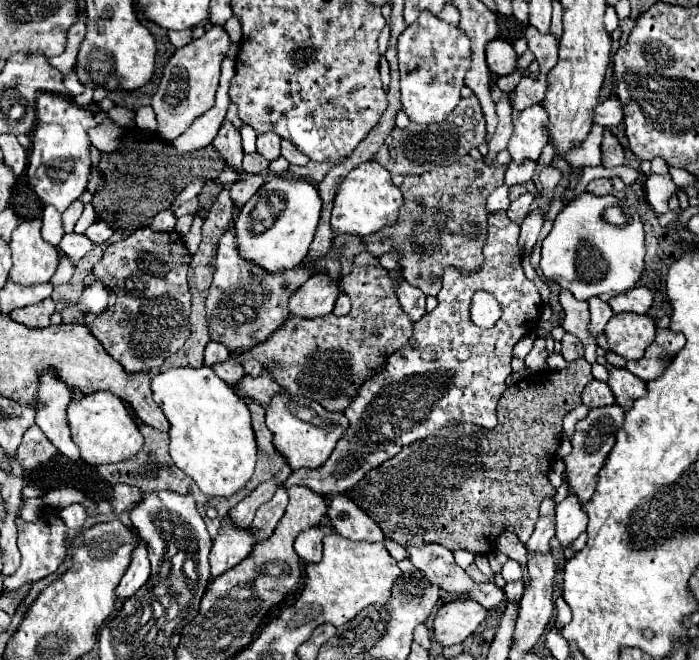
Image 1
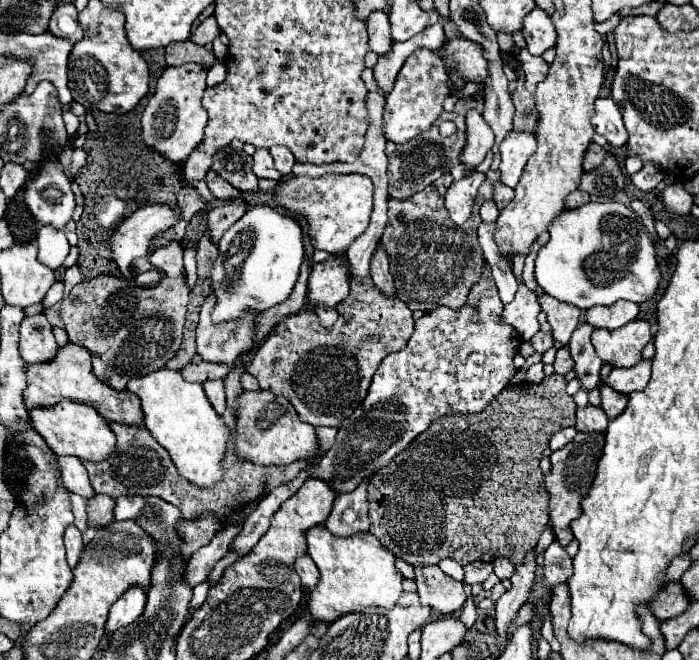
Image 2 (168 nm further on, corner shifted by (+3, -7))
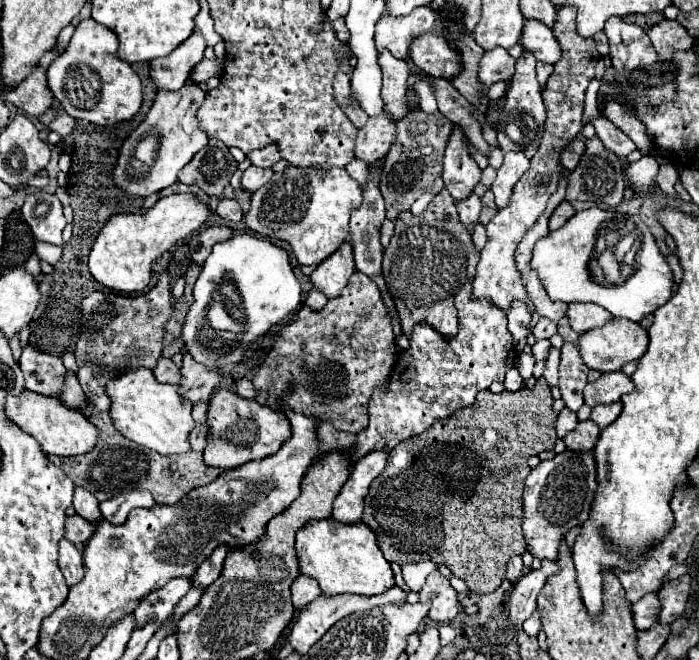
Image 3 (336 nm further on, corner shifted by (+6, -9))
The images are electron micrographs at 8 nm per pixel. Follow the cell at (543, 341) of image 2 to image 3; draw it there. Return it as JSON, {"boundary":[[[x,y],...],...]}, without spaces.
{"boundary":[[[540,317],[540,321],[534,325],[532,333],[534,333],[536,339],[550,339],[552,335],[556,335],[556,323],[550,321],[550,319]]]}

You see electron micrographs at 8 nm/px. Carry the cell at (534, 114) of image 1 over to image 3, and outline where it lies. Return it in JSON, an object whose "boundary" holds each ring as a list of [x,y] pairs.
{"boundary":[[[510,151],[504,155],[504,165],[498,169],[498,175],[490,187],[494,193],[494,201],[496,201],[498,211],[508,207],[510,197],[512,197],[512,189],[518,183],[518,179],[528,171],[528,167],[530,167],[530,159],[522,151],[518,151],[518,153]]]}

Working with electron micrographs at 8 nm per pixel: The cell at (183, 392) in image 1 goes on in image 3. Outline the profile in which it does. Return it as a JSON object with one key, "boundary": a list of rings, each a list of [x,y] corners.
{"boundary":[[[128,369],[120,377],[106,383],[106,395],[110,397],[110,419],[118,433],[126,439],[150,447],[162,455],[184,453],[190,449],[188,433],[192,431],[192,405],[182,403],[176,385],[162,385],[154,379],[150,369]]]}

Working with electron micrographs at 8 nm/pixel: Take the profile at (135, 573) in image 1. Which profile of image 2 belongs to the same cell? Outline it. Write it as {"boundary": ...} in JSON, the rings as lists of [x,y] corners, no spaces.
{"boundary":[[[139,585],[129,587],[109,609],[107,633],[111,635],[113,631],[121,629],[123,625],[131,625],[143,613],[145,601],[147,601],[145,589],[139,589]]]}

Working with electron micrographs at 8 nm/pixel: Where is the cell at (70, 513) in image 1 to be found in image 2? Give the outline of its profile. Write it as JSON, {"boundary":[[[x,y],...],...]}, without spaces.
{"boundary":[[[69,525],[69,527],[65,529],[65,549],[67,549],[69,565],[75,567],[77,561],[79,561],[81,549],[83,549],[83,543],[81,543],[81,531],[79,531],[75,525]]]}

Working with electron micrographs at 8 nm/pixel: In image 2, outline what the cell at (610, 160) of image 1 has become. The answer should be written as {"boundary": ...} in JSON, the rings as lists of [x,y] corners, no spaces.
{"boundary":[[[597,143],[589,145],[589,153],[585,155],[585,171],[593,171],[595,167],[599,167],[605,161],[605,155],[607,155],[605,147],[601,147]]]}

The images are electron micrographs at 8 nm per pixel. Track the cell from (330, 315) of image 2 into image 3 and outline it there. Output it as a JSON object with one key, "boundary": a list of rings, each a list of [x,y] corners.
{"boundary":[[[312,287],[310,291],[308,291],[308,297],[306,297],[306,305],[310,305],[312,309],[322,309],[324,305],[328,303],[328,297],[320,291],[320,289],[316,289],[316,287]]]}

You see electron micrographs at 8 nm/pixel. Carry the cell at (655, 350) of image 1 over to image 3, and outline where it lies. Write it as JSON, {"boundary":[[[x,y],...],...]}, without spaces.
{"boundary":[[[616,371],[616,373],[602,373],[600,379],[596,379],[594,383],[588,383],[584,387],[584,403],[594,407],[594,405],[602,405],[602,403],[614,403],[618,401],[622,395],[630,393],[634,387],[630,383],[630,377]]]}

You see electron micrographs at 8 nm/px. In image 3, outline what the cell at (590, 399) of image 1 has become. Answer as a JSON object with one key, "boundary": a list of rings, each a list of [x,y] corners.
{"boundary":[[[580,421],[576,429],[564,437],[564,443],[568,451],[590,451],[594,449],[598,435],[600,435],[600,427],[594,427],[594,423],[590,421]]]}

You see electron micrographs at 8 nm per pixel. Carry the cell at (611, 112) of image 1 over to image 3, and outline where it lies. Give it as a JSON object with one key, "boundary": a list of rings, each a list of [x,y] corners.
{"boundary":[[[598,117],[598,119],[590,121],[590,123],[594,125],[596,135],[598,135],[600,141],[604,143],[604,147],[610,149],[610,151],[614,151],[618,157],[624,159],[628,153],[632,153],[632,151],[636,149],[634,141],[632,141],[626,133],[622,133],[620,129],[616,129],[616,127],[614,127],[610,121],[606,121],[604,117]]]}

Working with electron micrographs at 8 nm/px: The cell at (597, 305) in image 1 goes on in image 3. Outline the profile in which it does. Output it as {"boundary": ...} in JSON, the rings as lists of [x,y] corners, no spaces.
{"boundary":[[[564,343],[562,347],[562,361],[560,361],[560,393],[566,409],[578,411],[582,403],[582,387],[586,387],[588,367],[582,365],[580,351],[576,351],[576,345]]]}

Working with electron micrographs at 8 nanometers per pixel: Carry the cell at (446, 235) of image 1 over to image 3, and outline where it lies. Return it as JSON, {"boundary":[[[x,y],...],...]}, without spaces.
{"boundary":[[[442,191],[434,195],[422,215],[412,217],[410,211],[400,215],[384,253],[384,279],[408,337],[418,323],[430,325],[446,339],[452,339],[458,333],[454,297],[468,281],[474,279],[478,259],[480,255],[472,245],[472,233],[466,231],[460,221],[452,221],[448,215],[448,201],[442,199]]]}

